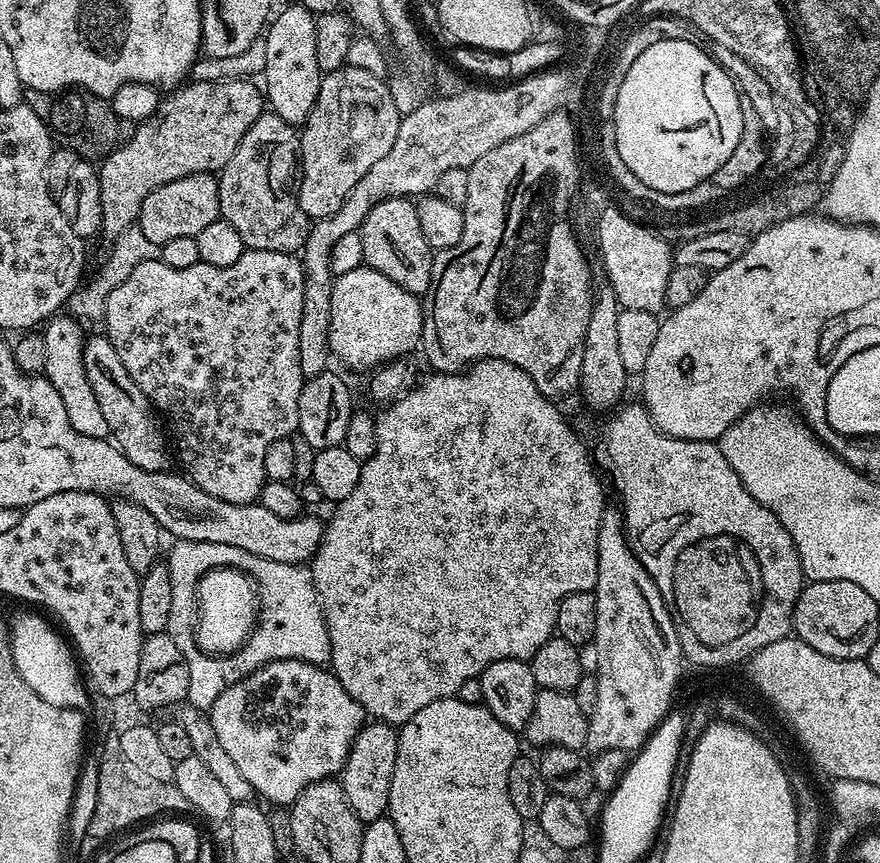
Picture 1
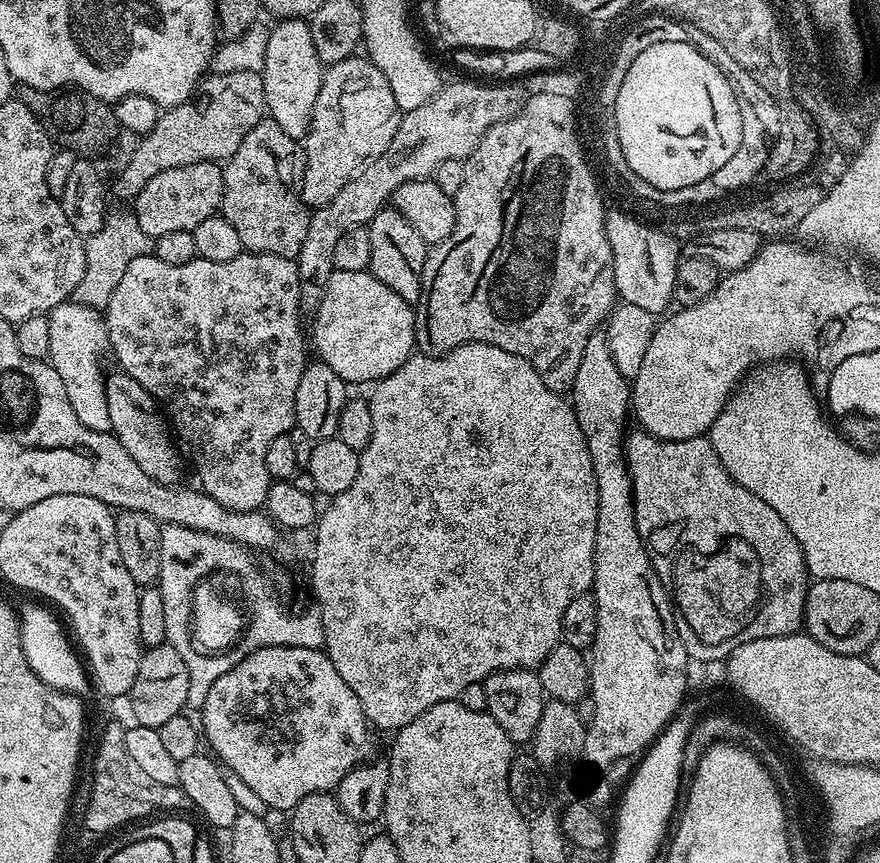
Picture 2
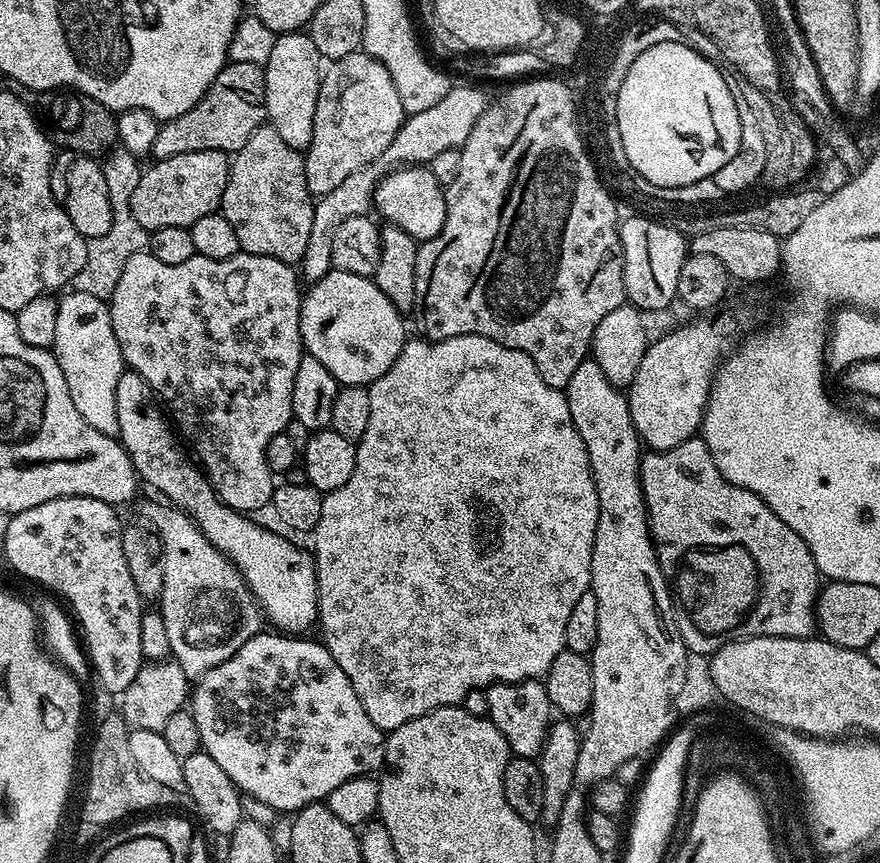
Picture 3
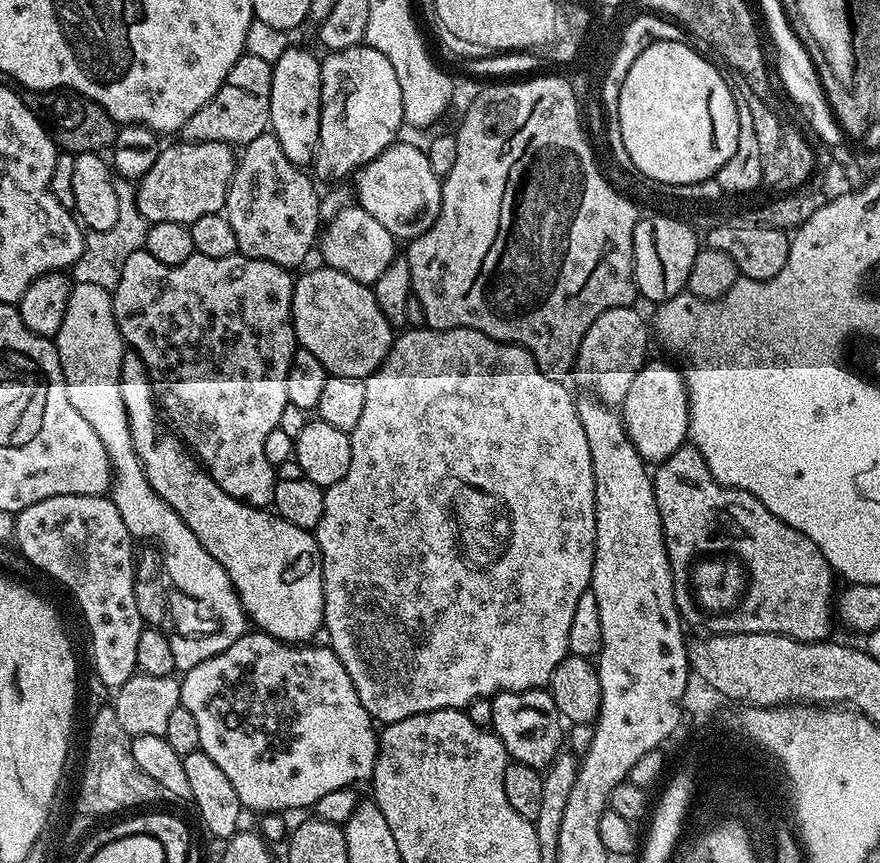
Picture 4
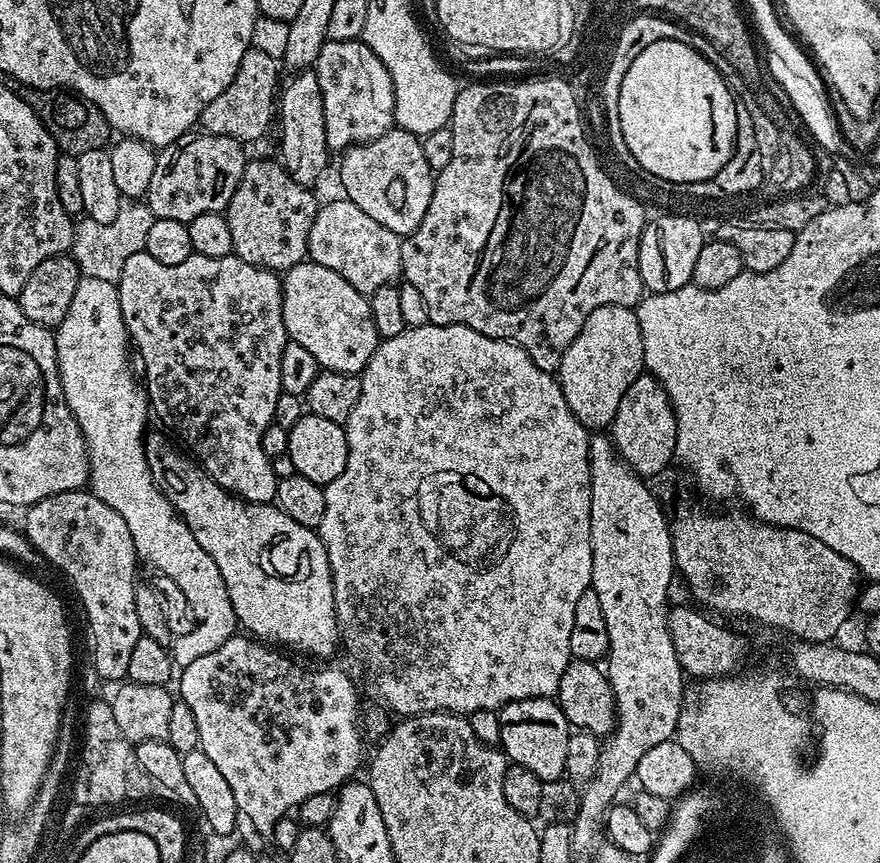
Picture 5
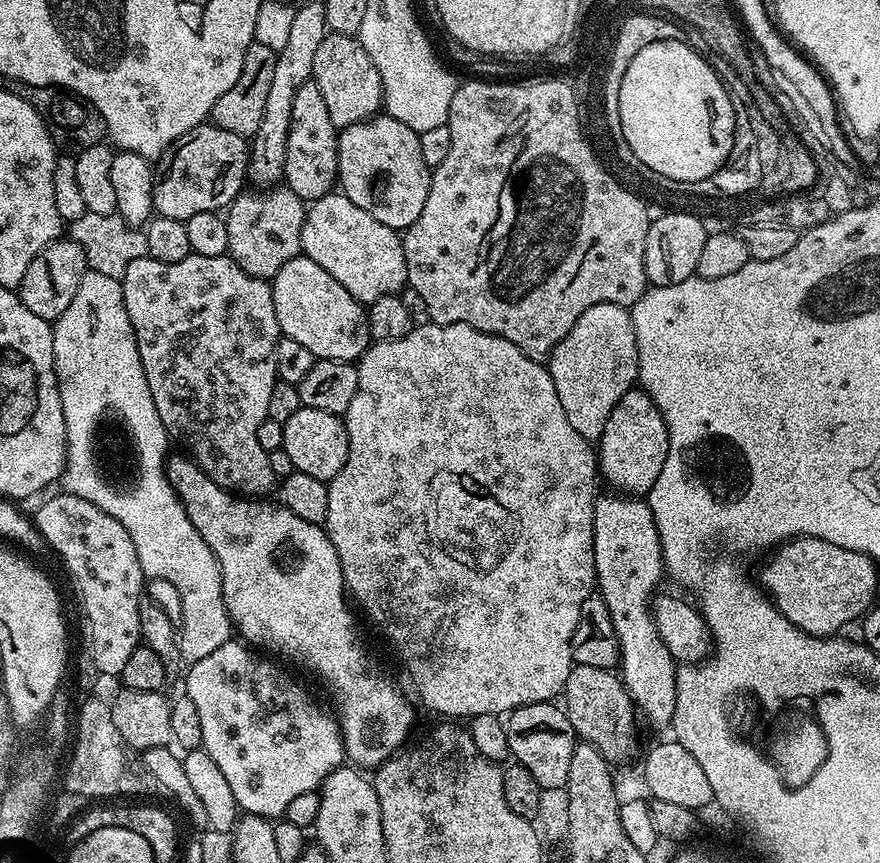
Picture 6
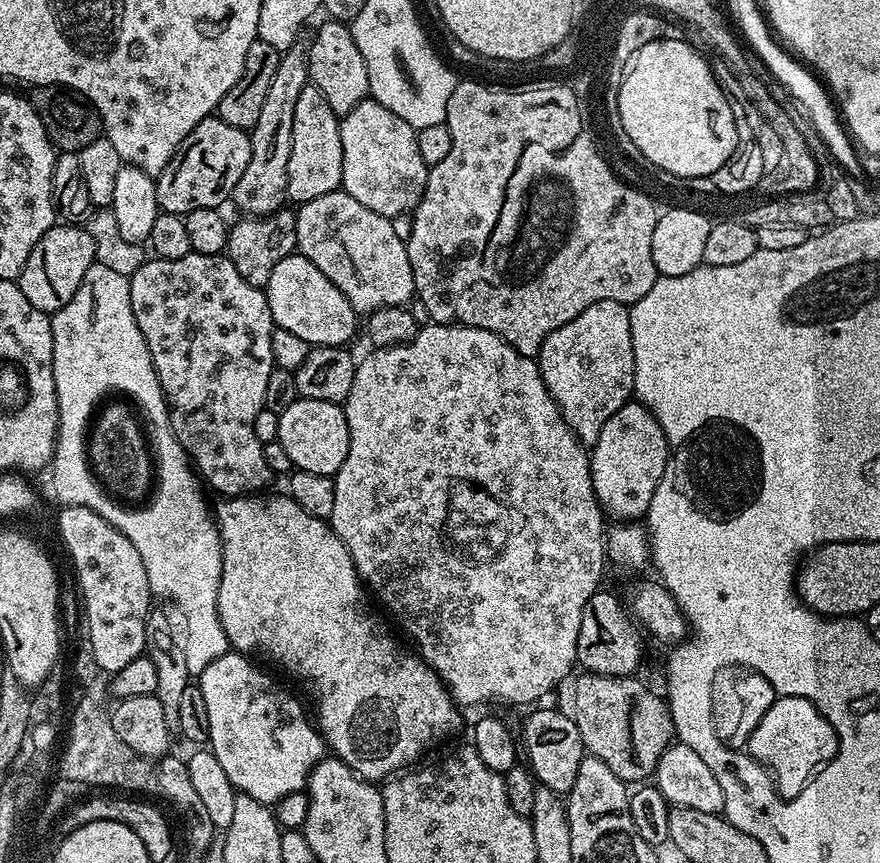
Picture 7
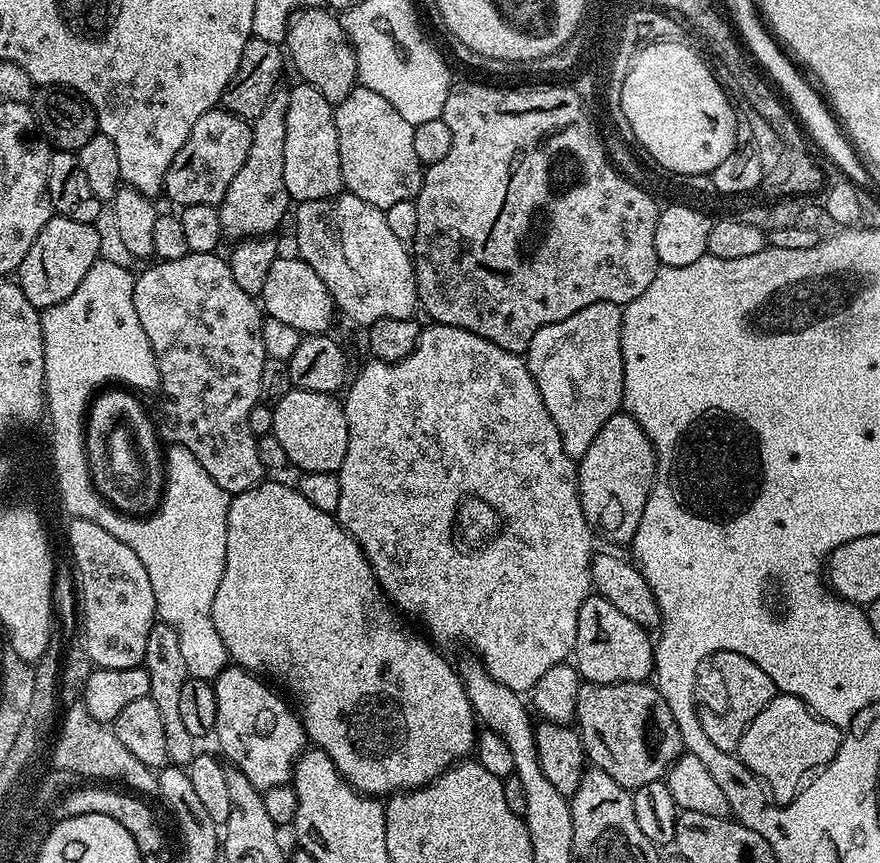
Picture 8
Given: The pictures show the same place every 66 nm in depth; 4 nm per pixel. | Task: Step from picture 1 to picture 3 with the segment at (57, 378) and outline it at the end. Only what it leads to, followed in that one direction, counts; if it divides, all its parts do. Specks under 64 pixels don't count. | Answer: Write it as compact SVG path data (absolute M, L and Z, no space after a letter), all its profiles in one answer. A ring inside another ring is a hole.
M65 291L58 300L58 322L54 326L51 351L58 366L62 366L62 374L66 378L70 398L74 398L74 406L78 406L78 414L82 414L82 418L86 418L94 430L102 430L102 434L107 436L116 436L118 414L114 406L114 394L118 378L126 371L126 365L120 353L118 338L114 338L108 305L109 301L94 298L94 294Z

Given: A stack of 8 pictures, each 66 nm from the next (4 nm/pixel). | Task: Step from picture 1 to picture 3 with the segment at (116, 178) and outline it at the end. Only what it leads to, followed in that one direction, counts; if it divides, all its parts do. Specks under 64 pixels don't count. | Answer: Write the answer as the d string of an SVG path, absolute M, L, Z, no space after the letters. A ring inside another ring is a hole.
M231 61L225 64L218 78L206 90L206 94L186 114L159 125L151 155L156 160L165 160L174 154L186 154L194 150L218 150L235 154L246 146L254 130L265 127L266 82L263 67L250 62Z

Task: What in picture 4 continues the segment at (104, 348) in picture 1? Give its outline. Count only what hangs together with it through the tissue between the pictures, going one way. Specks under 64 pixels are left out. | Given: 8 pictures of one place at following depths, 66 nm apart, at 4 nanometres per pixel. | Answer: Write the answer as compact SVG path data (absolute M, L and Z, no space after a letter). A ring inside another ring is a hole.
M125 351L120 367L120 389L126 406L134 454L138 454L138 462L150 486L175 510L178 518L182 518L182 522L194 530L194 538L206 546L206 554L210 554L210 558L217 560L222 570L230 574L230 582L242 602L245 616L259 631L273 636L275 640L282 640L285 644L303 645L311 641L308 639L324 627L324 571L315 535L307 528L286 522L275 511L255 508L242 503L238 498L230 498L230 494L226 494L226 490L214 482L204 465L162 419L152 395L148 371L137 352Z

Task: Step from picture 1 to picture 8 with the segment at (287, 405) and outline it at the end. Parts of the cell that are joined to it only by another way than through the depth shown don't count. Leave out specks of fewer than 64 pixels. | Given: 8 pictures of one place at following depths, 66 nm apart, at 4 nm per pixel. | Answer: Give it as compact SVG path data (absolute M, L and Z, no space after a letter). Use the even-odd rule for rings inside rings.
M188 251L182 258L161 260L148 265L150 265L149 268L141 276L137 275L135 277L134 310L138 313L138 322L142 322L142 330L146 330L146 338L150 338L150 346L154 350L154 358L160 375L160 388L162 392L168 395L168 408L172 411L173 437L171 439L177 444L186 446L186 450L190 450L190 454L194 454L194 458L198 458L198 462L202 462L206 474L210 474L210 478L214 478L214 482L218 482L218 486L222 486L222 490L235 494L255 488L257 484L265 479L266 473L262 461L258 459L258 446L256 445L258 438L250 430L248 419L250 418L250 410L254 410L254 406L261 403L262 400L260 394L262 366L265 360L268 359L266 346L262 346L262 326L266 319L265 313L262 311L257 297L246 294L246 290L242 290L238 286L238 282L234 282L234 274L230 274L227 259L216 252L198 254L197 252Z

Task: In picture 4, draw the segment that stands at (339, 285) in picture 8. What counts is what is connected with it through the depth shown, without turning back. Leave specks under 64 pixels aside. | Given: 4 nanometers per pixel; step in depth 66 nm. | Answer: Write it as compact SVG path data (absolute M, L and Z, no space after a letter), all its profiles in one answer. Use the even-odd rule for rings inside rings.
M345 206L323 225L318 237L318 256L320 256L327 267L338 270L342 274L350 274L358 282L369 286L375 284L378 278L390 266L390 262L397 259L398 241L396 237L371 216L366 210L359 206Z

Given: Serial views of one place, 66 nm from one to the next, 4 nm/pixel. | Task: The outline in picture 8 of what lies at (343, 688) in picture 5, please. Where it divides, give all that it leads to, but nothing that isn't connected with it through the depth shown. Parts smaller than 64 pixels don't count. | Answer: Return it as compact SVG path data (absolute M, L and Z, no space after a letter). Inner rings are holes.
M239 666L224 668L216 676L214 687L218 710L214 740L224 751L223 759L246 774L258 789L289 783L296 760L306 751L304 726L293 705L271 683Z

